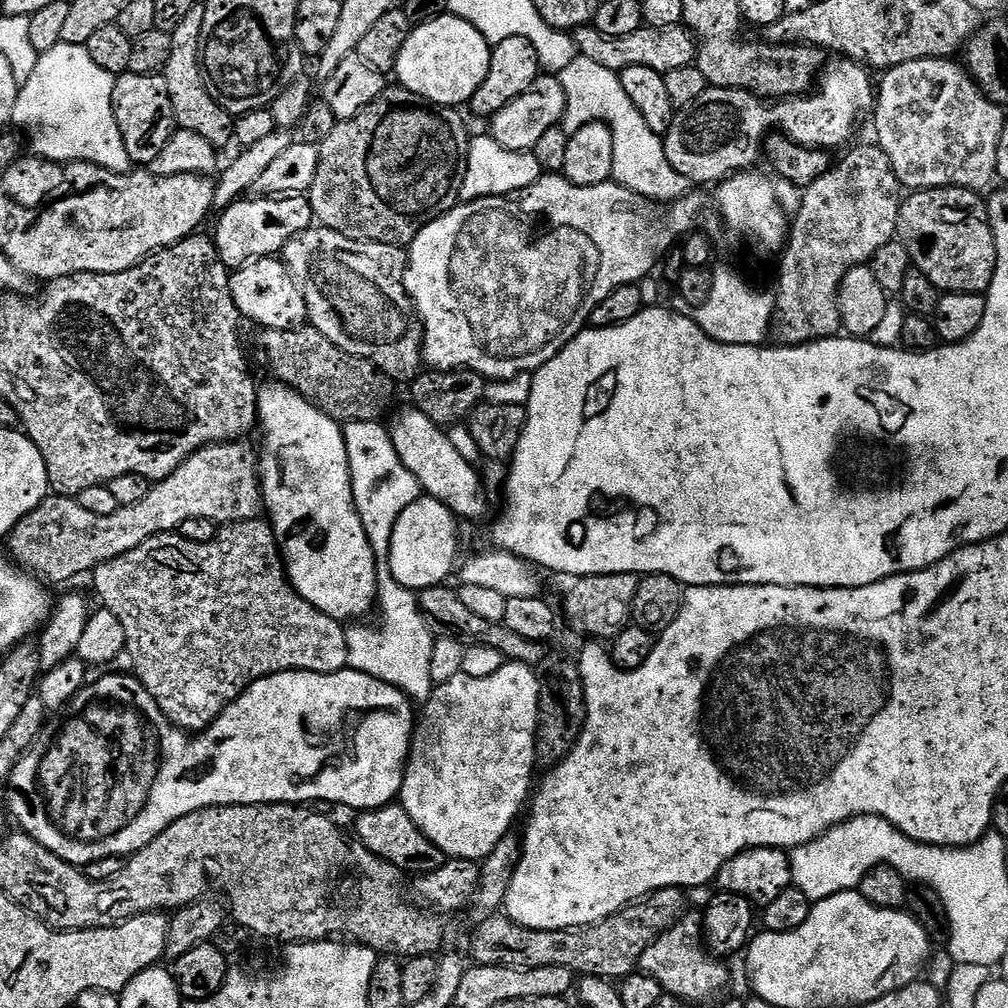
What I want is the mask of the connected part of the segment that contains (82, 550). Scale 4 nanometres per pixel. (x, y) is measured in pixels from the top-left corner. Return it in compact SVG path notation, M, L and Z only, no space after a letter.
M251 439L226 440L223 444L207 444L188 456L174 474L165 480L157 480L152 485L150 494L142 498L142 502L134 502L134 506L118 506L114 514L90 514L79 499L70 496L50 494L26 518L14 526L7 537L7 551L13 561L25 572L52 584L64 584L75 576L91 573L102 562L110 562L110 558L118 558L134 546L142 546L151 536L172 534L179 529L186 518L210 518L217 526L240 524L243 520L259 520L264 512L264 494L260 485L260 452L251 444Z

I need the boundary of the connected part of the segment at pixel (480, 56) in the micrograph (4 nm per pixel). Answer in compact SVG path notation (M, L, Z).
M445 14L413 27L412 33L406 38L406 46L402 46L402 50L398 54L394 76L400 79L397 80L399 87L410 90L435 104L467 105L472 99L474 90L478 90L478 86L482 86L482 78L486 78L486 70L490 70L491 57L492 49L488 40L482 38L482 34L478 34L478 30L474 30L474 26L470 26L470 22L451 14Z

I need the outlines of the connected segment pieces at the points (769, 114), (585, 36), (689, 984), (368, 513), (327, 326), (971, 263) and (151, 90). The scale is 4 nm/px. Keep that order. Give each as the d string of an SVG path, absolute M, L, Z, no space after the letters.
M836 58L833 62L825 63L823 75L819 77L818 83L813 91L803 96L789 96L775 102L769 102L761 97L747 92L746 90L734 90L733 88L713 88L709 86L695 102L690 106L679 109L673 115L672 125L667 134L662 137L666 158L678 174L682 174L693 185L709 184L715 185L721 180L727 180L729 176L735 176L737 172L747 172L755 169L756 159L761 159L764 141L768 139L773 130L779 130L788 139L796 144L807 148L818 148L821 150L843 149L860 115L871 109L874 104L874 80L870 77L869 69L863 64L857 64L855 60L847 58Z
M683 23L661 28L645 26L634 30L634 34L626 34L623 38L610 38L594 26L585 26L575 29L574 39L579 55L590 58L590 62L598 62L606 66L606 70L617 74L626 66L650 66L650 70L662 73L682 70L682 66L693 66L698 47L695 35L685 28Z
M691 912L670 926L648 947L642 954L639 966L639 971L658 978L667 995L677 996L689 1005L714 999L728 984L728 968L724 965L727 963L708 951L701 913Z
M350 421L343 425L346 453L349 455L350 478L352 479L353 498L357 512L361 516L362 527L366 530L368 550L376 559L376 599L378 612L384 617L377 628L371 628L368 622L356 622L346 631L346 646L348 647L348 667L356 672L370 674L408 695L413 702L423 702L432 696L433 682L430 678L430 650L434 650L434 632L429 621L420 610L417 593L411 592L404 584L399 584L397 573L390 570L390 538L394 538L394 522L398 522L398 514L410 506L422 495L420 483L402 466L402 458L398 458L398 450L394 450L394 442L390 438L388 428L377 421Z
M313 226L284 247L282 259L306 298L311 327L318 329L334 346L376 364L378 370L393 382L411 382L420 375L424 358L424 326L404 285L408 254L403 247L351 240L329 228Z
M921 188L909 196L912 197L900 205L896 234L910 254L912 267L926 274L926 278L930 278L941 293L987 293L996 269L996 239L988 221L988 206L981 193L971 188Z
M129 71L123 76L117 76L112 95L112 109L118 122L118 130L122 134L122 142L126 142L126 154L130 154L133 165L151 166L154 158L162 154L162 146L170 142L172 133L178 128L166 78L163 74L151 76Z

